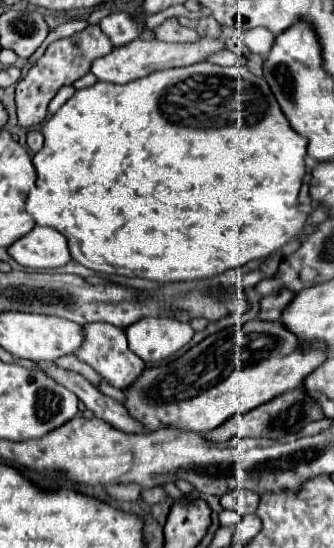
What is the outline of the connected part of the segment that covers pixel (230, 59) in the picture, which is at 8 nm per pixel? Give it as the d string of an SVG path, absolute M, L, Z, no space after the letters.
M221 51L221 53L217 53L217 55L213 55L213 57L209 57L209 61L211 63L219 63L219 65L239 65L239 63L247 63L247 59L245 57L239 57L239 55L235 55L233 51Z

